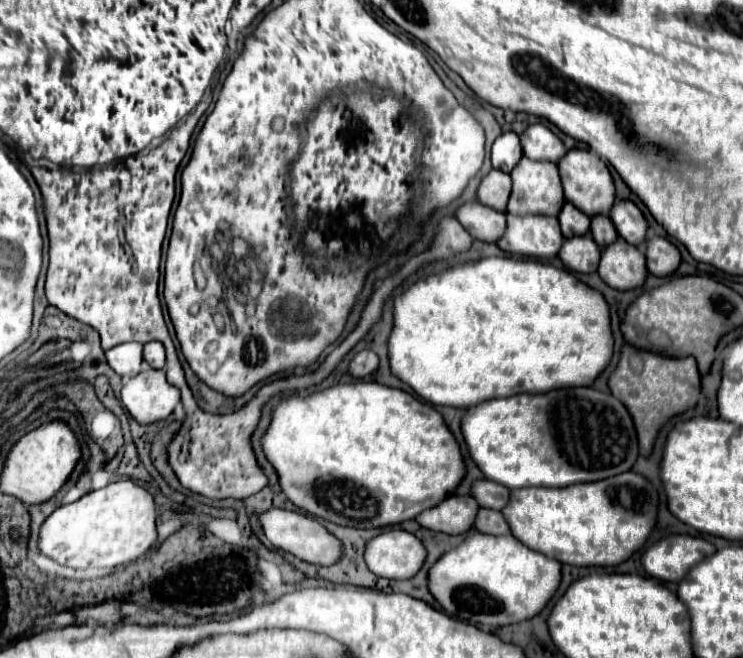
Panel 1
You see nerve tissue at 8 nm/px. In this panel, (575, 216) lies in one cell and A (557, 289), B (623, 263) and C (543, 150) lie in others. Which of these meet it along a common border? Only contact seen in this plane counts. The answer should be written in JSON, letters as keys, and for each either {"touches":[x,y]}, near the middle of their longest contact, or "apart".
{"A":"apart","B":"apart","C":"apart"}

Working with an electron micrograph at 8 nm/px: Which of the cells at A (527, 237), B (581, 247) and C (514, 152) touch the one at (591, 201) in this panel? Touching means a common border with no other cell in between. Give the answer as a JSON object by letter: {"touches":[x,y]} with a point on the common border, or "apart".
{"A":"apart","B":"apart","C":"apart"}

